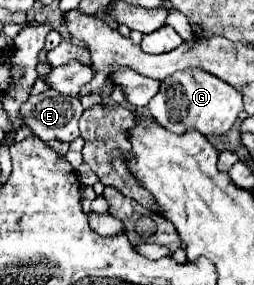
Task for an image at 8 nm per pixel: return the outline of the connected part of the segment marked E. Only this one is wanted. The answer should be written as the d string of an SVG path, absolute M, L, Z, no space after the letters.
M52 88L38 96L30 96L20 108L24 126L28 126L32 134L44 142L76 140L80 136L78 118L82 112L84 108L78 98L64 96Z

